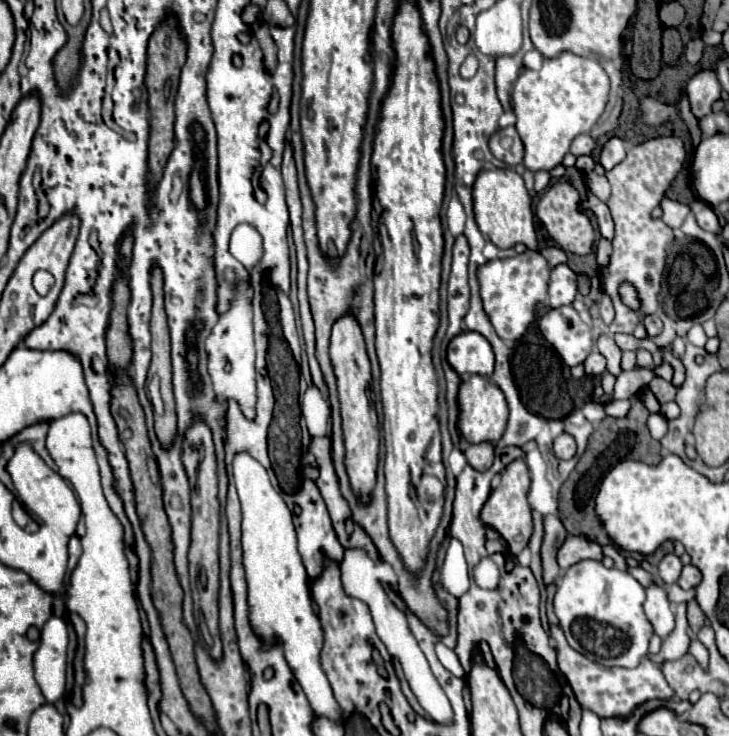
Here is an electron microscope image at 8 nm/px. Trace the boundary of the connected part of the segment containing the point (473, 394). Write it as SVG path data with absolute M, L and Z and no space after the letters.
M470 375L470 379L464 379L460 385L458 403L460 403L458 429L462 437L466 437L470 443L482 443L482 441L496 443L502 437L508 421L508 403L498 385L490 383L490 379L482 375Z

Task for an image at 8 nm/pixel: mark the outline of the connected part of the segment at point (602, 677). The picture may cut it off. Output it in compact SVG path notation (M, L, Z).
M550 627L552 637L556 639L556 651L558 651L558 667L568 679L578 703L582 709L588 709L596 713L600 719L608 717L630 717L632 711L650 699L670 699L674 693L668 687L660 667L644 657L638 667L626 669L626 667L602 667L594 661L588 661L584 655L574 651L560 627Z

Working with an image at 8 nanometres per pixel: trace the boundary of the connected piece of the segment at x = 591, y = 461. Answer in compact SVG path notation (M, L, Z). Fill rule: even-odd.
M634 403L630 413L624 419L612 419L612 421L602 421L600 427L596 427L596 431L592 433L590 441L588 441L588 449L584 453L584 457L578 461L576 469L570 473L570 477L566 479L566 483L560 489L560 497L558 497L558 517L562 521L562 525L566 527L568 535L580 535L586 537L590 541L596 541L598 545L610 545L596 513L594 513L594 497L598 493L598 485L600 479L608 473L608 469L612 469L616 463L626 461L626 459L634 459L634 461L642 461L646 465L658 465L662 455L660 455L660 443L656 439L650 437L648 427L646 427L646 419L648 419L648 409L640 403Z

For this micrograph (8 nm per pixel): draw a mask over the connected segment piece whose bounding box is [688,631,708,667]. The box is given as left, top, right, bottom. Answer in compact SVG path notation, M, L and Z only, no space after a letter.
M690 631L690 649L688 649L694 657L696 657L696 661L702 665L702 667L706 667L708 665L708 651L704 649L704 645L700 645L700 641L696 639L696 635Z

